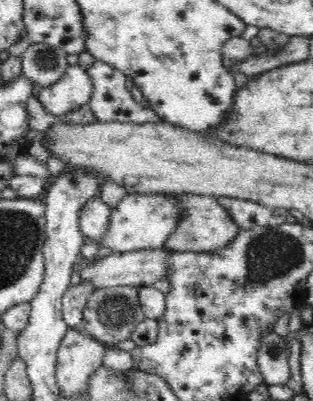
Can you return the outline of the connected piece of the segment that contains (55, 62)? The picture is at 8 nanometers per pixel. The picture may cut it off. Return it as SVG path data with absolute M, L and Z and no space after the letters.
M33 42L20 56L22 75L33 85L39 85L39 88L49 87L65 75L70 66L67 55L68 53L63 48L53 47L45 42Z

